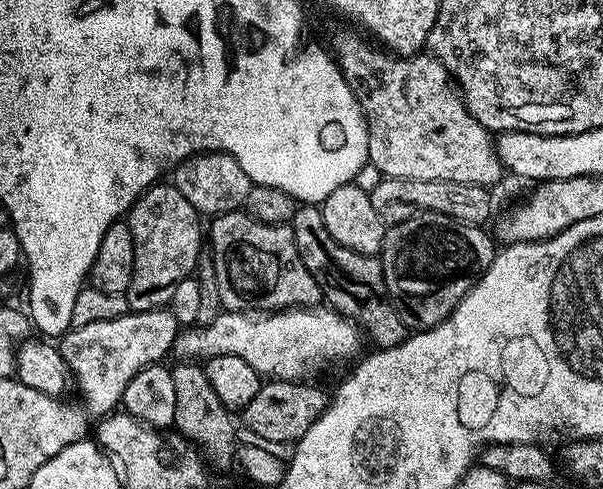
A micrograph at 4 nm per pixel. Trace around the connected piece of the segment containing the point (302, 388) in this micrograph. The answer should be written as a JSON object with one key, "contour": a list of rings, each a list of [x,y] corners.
{"contour":[[[266,381],[261,384],[259,392],[246,407],[240,411],[240,416],[246,427],[254,435],[259,435],[261,442],[266,445],[272,443],[297,444],[299,439],[308,433],[314,422],[326,412],[328,395],[318,387],[305,385],[303,382],[284,383],[281,381]]]}

